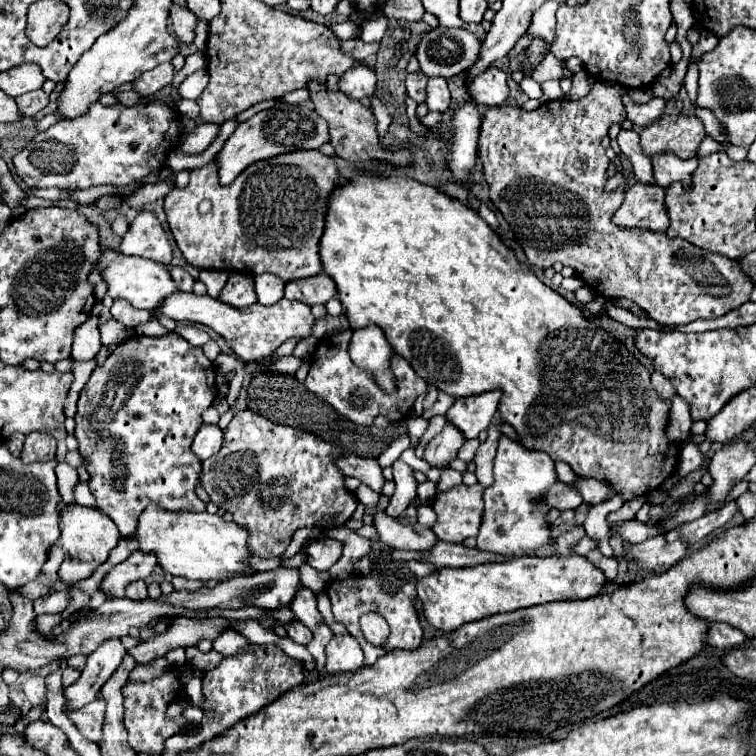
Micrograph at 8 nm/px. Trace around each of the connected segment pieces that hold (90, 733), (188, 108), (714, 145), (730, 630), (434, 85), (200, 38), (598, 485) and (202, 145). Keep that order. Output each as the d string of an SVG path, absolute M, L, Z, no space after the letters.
M96 699L92 703L88 703L86 707L82 707L80 711L72 711L68 713L68 717L74 721L74 725L78 727L78 731L100 745L100 733L102 733L102 723L104 723L104 711L106 711L106 701Z
M180 100L176 102L176 107L181 115L191 119L196 119L200 112L198 104L192 100Z
M706 136L705 139L700 144L696 155L698 157L705 157L713 152L717 152L719 150L719 143L714 141L711 137Z
M710 623L710 631L708 631L708 645L730 651L740 647L746 641L746 635L726 623Z
M430 77L426 93L428 93L426 105L430 111L446 113L450 109L450 91L444 77Z
M198 21L198 27L196 27L196 41L194 45L198 47L198 51L206 51L206 43L208 43L208 23L206 21Z
M576 479L570 485L576 491L580 491L584 503L588 503L588 505L596 505L596 503L606 501L606 497L610 493L610 487L602 481L596 481L596 479Z
M198 125L190 135L184 137L184 141L180 143L180 149L188 155L196 155L196 153L202 153L220 133L220 125Z

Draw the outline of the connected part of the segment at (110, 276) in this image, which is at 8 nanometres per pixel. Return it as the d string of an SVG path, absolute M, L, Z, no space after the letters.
M102 249L100 261L96 267L104 267L104 281L108 283L108 293L118 299L124 297L126 301L130 301L136 309L146 309L150 313L154 313L166 297L170 297L172 293L180 291L176 287L176 283L170 277L170 271L166 265L160 265L152 259L142 259L142 257L126 257L120 255L118 251L112 249Z

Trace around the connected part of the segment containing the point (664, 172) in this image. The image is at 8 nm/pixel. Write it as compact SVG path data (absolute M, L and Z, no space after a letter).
M658 153L652 157L654 165L654 179L658 185L668 187L674 181L680 181L684 185L690 185L692 173L698 165L696 159L680 159L674 153Z

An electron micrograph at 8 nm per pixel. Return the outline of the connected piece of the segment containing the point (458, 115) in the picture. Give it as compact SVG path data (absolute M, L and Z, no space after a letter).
M464 103L454 113L454 143L450 147L450 171L456 179L468 179L470 169L476 163L478 137L480 137L480 113L472 103Z

